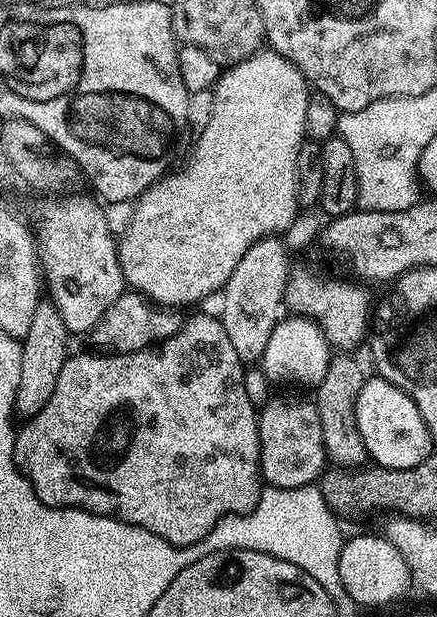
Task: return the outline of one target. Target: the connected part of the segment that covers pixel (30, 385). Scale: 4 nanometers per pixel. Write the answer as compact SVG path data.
M43 298L35 306L35 315L31 318L31 330L20 341L21 361L19 362L19 390L17 391L16 411L22 417L34 416L43 406L47 406L47 398L55 391L55 382L59 382L59 374L69 361L71 334L63 322L63 314L53 305L49 298Z

